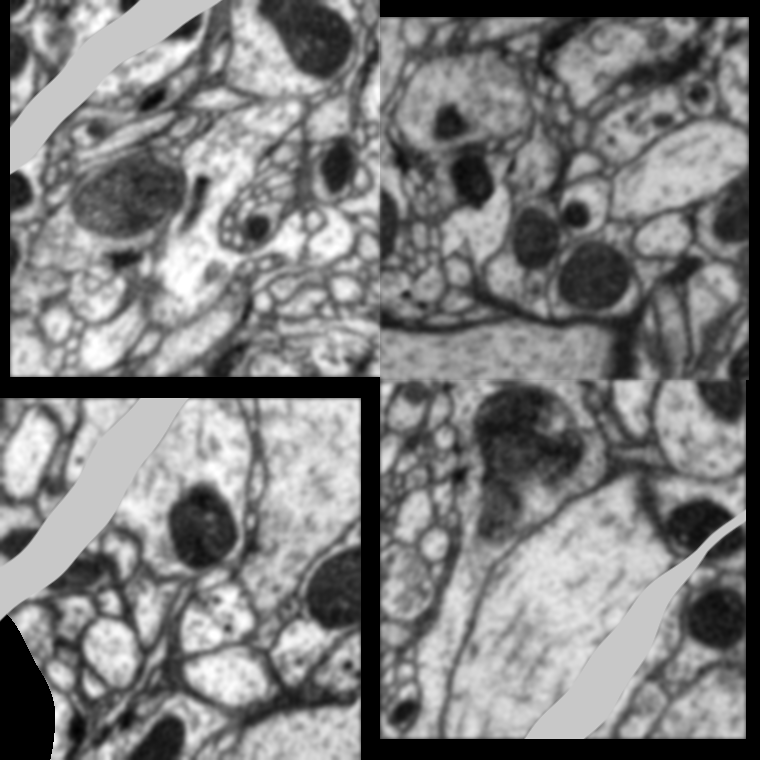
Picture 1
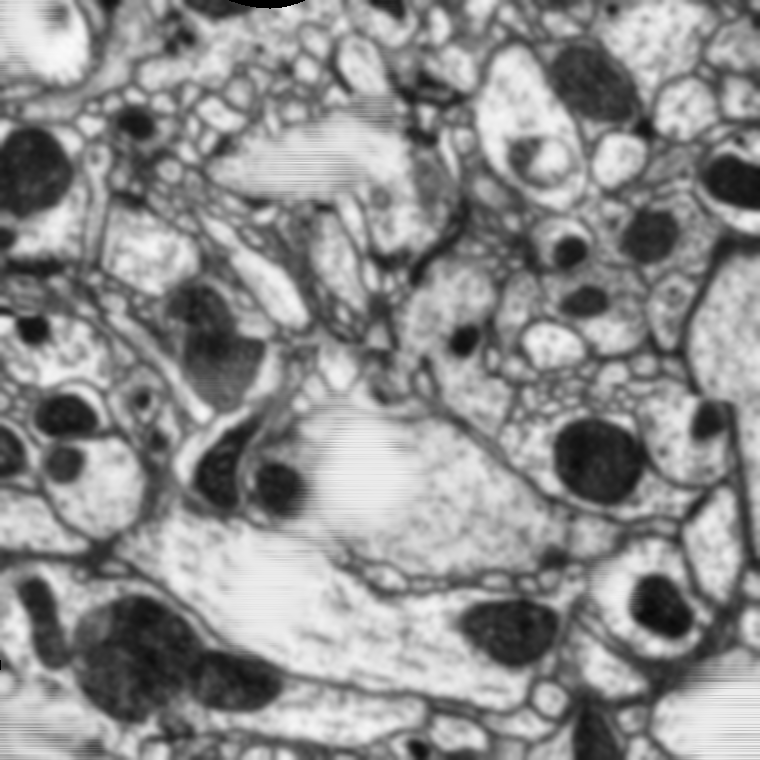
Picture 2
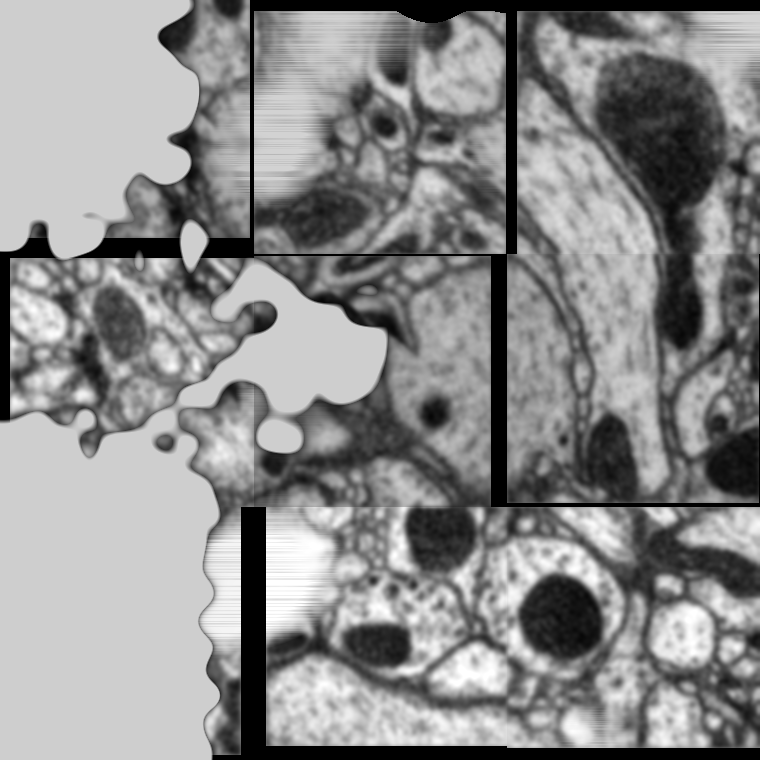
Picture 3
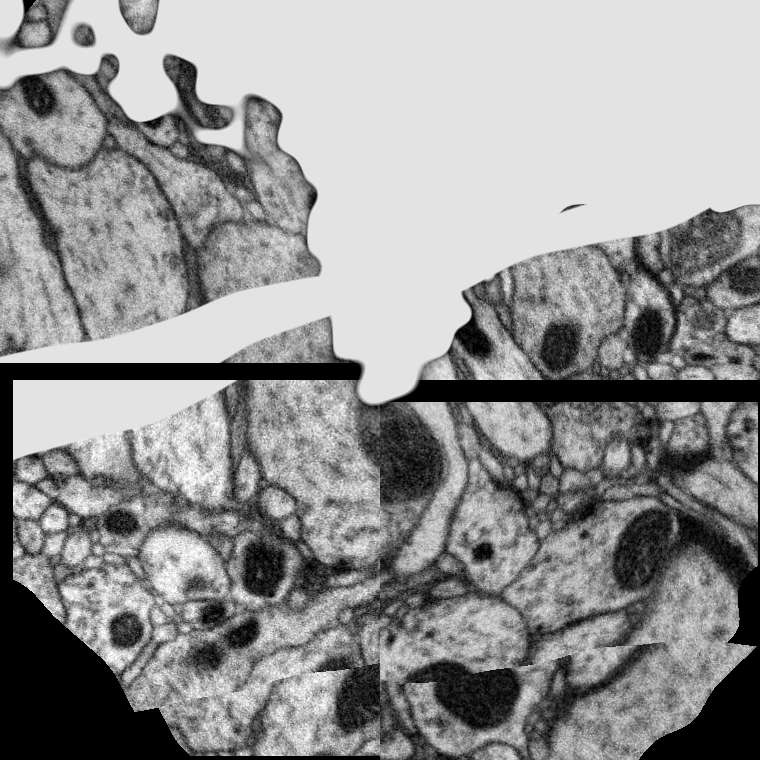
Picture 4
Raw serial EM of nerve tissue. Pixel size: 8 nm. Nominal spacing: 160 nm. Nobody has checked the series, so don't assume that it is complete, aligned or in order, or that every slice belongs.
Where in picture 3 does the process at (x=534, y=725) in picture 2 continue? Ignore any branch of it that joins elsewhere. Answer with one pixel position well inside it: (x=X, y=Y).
(x=672, y=494)

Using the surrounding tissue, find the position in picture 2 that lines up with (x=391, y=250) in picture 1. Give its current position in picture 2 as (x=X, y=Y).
(x=625, y=423)

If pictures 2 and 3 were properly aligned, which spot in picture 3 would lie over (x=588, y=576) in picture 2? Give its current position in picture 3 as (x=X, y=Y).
(x=537, y=541)

